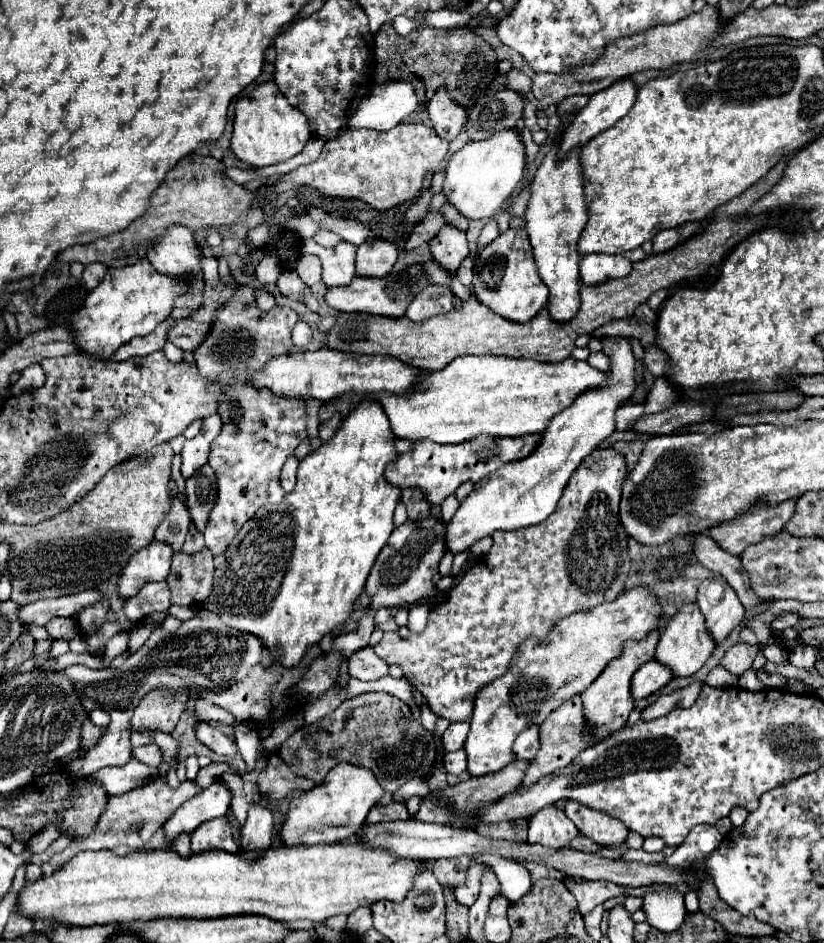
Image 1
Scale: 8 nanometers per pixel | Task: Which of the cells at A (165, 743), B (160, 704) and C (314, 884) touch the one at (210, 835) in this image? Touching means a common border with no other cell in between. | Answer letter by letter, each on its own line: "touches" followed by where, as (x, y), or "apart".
A: apart
B: apart
C: touches (216, 849)

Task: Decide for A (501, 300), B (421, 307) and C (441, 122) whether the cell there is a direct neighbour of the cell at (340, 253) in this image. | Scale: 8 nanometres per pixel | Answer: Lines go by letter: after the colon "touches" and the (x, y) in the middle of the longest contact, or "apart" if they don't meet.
A: apart
B: apart
C: apart

